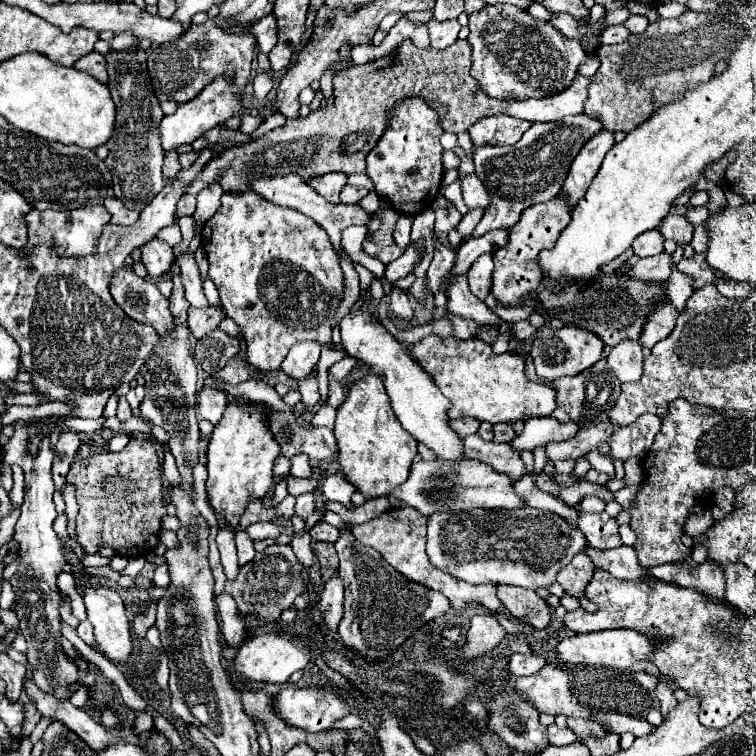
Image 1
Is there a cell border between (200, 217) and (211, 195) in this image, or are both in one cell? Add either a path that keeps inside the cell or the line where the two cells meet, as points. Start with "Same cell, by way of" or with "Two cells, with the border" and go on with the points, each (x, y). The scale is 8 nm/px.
Same cell, by way of (204, 206)

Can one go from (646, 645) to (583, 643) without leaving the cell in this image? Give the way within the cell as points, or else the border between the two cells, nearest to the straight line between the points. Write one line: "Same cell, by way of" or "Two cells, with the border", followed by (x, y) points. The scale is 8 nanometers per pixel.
Same cell, by way of (623, 645), (598, 652)

